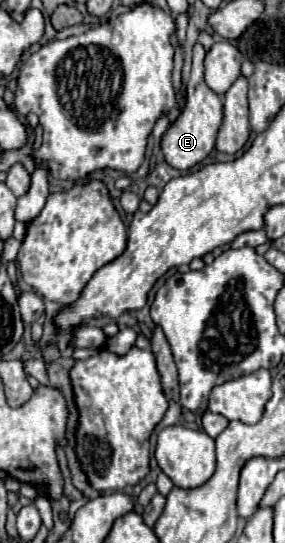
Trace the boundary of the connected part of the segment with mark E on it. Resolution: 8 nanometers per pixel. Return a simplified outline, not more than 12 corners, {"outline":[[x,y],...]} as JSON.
{"outline":[[194,46],[188,102],[162,138],[166,162],[188,170],[216,144],[222,98]]}

